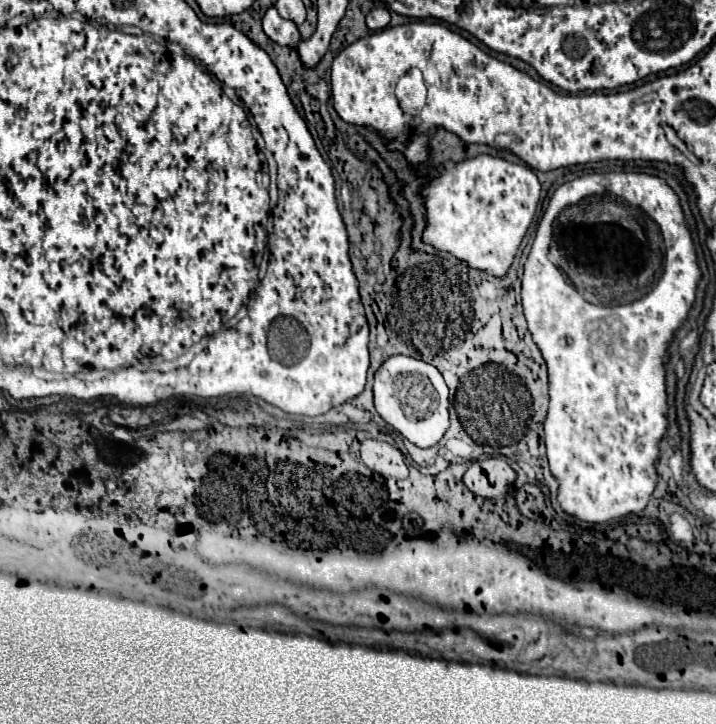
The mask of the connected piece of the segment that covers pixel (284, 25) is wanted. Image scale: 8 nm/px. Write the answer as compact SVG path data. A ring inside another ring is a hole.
M274 5L266 9L266 13L262 17L262 27L264 27L264 33L280 45L298 45L298 41L300 41L298 27L292 21L282 19Z

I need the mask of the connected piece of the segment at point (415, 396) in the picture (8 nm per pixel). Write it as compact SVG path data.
M394 355L388 357L374 375L374 407L380 417L418 447L434 447L450 427L448 385L440 371L426 361Z

